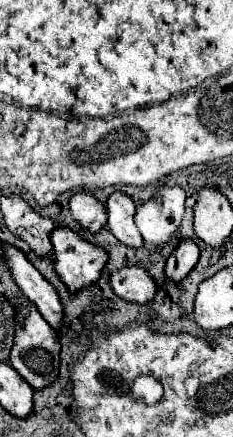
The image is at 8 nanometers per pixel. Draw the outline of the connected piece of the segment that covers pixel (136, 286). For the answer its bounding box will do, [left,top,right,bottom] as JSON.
[111,266,157,304]

